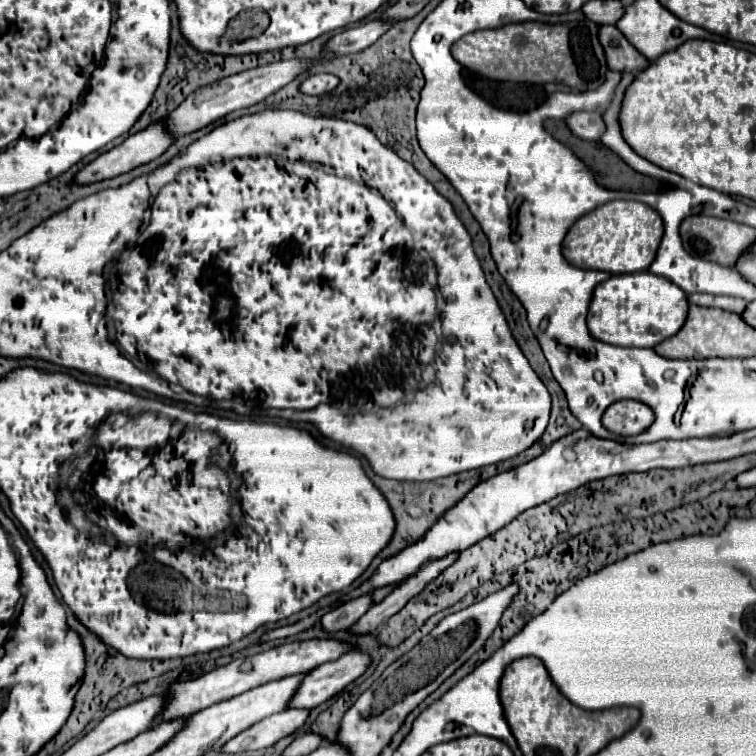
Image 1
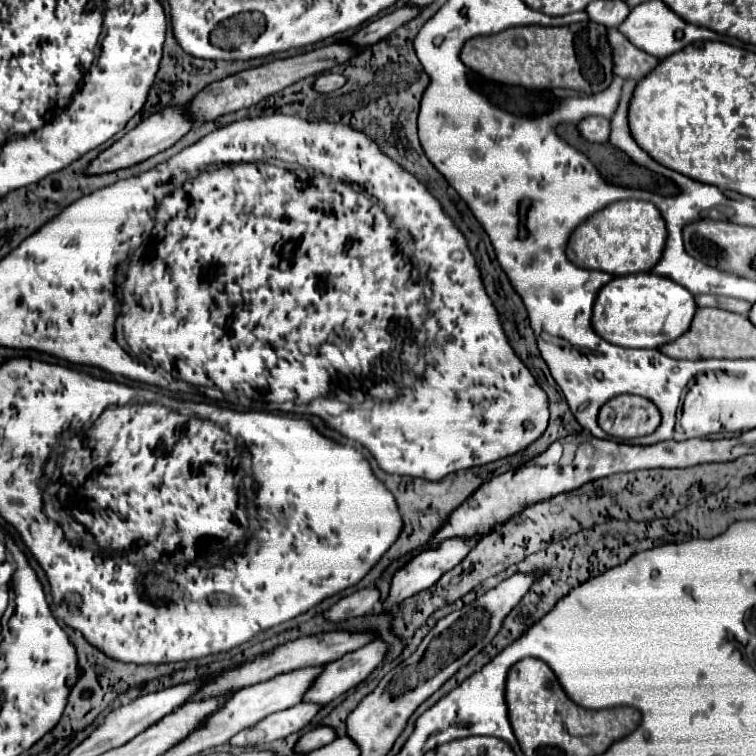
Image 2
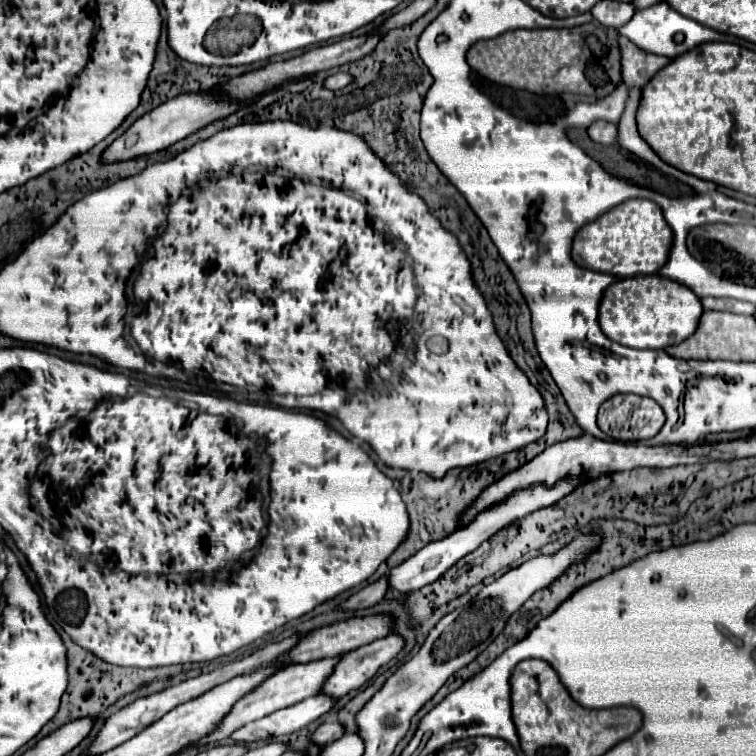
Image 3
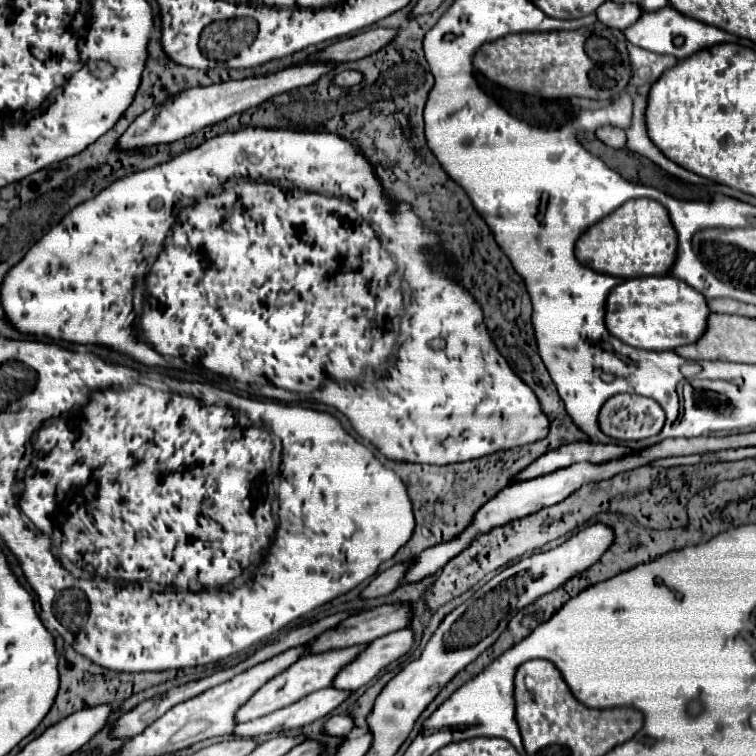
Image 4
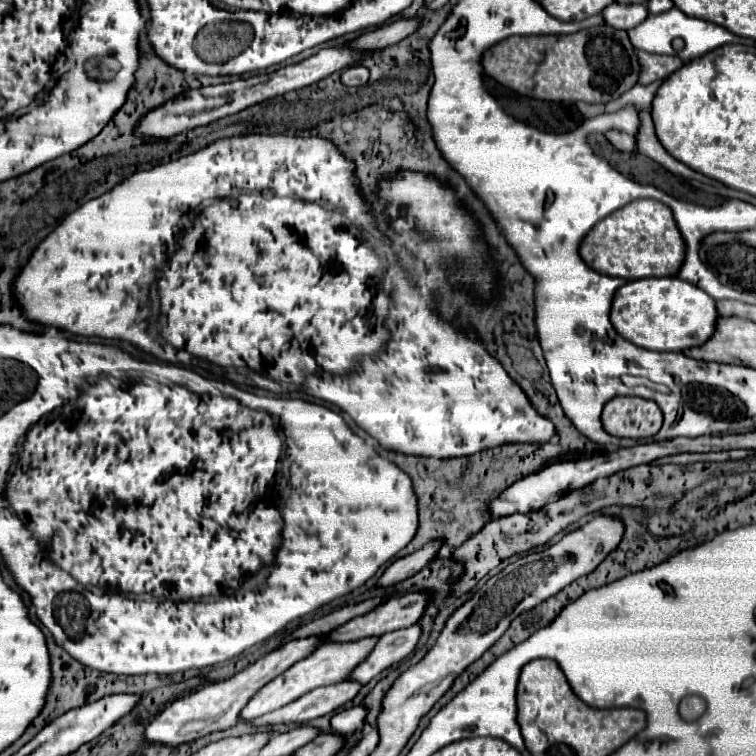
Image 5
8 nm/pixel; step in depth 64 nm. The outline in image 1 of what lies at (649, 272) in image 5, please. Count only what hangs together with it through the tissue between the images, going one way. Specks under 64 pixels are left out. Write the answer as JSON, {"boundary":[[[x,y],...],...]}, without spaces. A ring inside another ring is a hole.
{"boundary":[[[612,200],[588,212],[570,228],[562,244],[562,254],[576,268],[594,268],[610,274],[630,274],[650,268],[662,236],[664,224],[660,214],[652,206],[636,200]]]}

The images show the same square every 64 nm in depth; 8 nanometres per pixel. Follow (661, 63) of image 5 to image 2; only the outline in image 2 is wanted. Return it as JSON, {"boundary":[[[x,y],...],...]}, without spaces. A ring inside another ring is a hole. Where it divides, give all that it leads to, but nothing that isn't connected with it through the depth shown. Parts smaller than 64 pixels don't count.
{"boundary":[[[616,28],[608,30],[608,40],[614,50],[614,72],[624,80],[632,78],[640,82],[660,64],[660,58],[648,56],[644,50],[630,44],[628,38],[624,38]]]}

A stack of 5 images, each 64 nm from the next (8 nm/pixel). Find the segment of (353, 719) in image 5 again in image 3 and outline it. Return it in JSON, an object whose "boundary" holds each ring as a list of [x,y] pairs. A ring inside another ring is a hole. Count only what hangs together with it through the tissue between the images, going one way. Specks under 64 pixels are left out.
{"boundary":[[[334,720],[334,722],[324,722],[324,724],[320,724],[320,726],[316,728],[316,732],[312,734],[312,740],[314,740],[316,744],[330,744],[330,742],[342,738],[342,736],[344,736],[344,726]]]}

